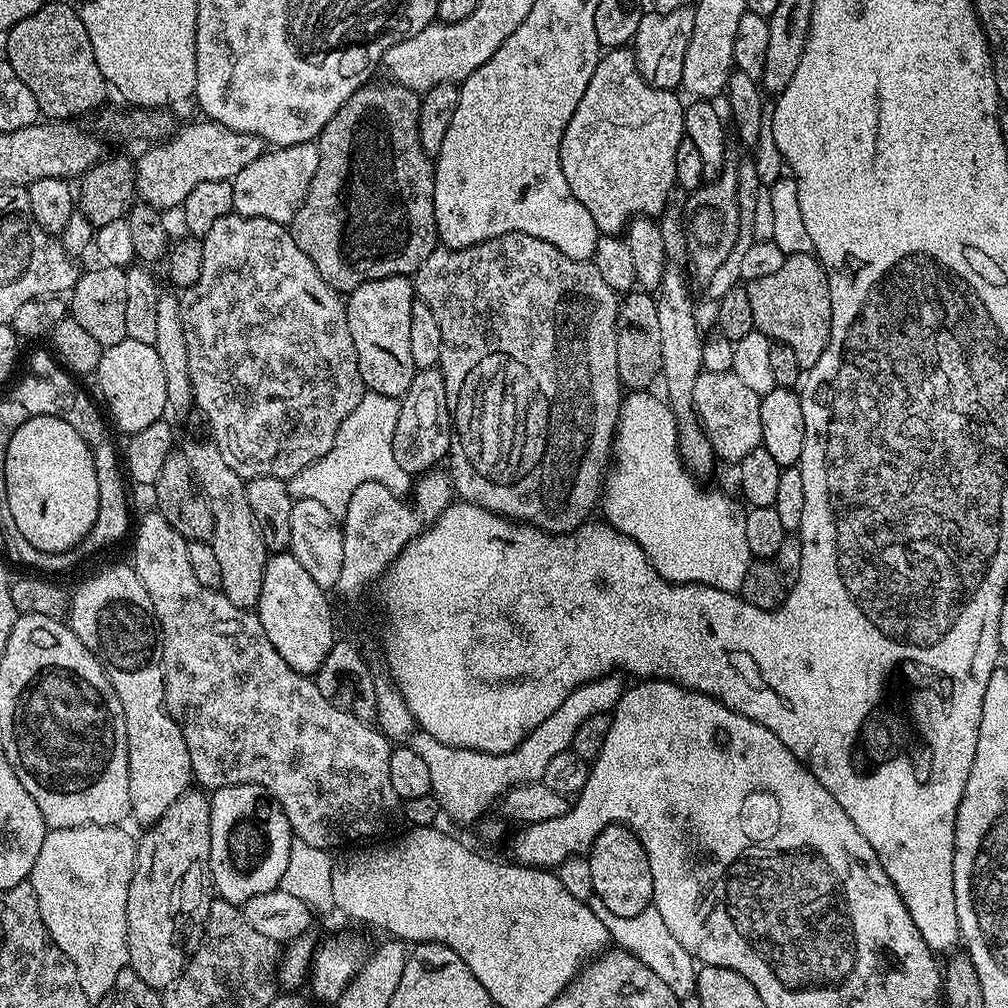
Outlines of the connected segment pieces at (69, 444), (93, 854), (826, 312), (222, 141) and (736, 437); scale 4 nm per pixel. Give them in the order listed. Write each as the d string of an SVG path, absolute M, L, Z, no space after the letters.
M29 416L24 422L24 428L16 431L16 440L12 440L12 445L8 448L8 497L10 497L10 507L12 512L16 512L16 524L18 531L24 532L24 537L32 540L34 546L39 548L73 548L83 545L84 539L88 537L88 532L94 526L98 518L98 474L94 470L94 458L92 451L86 446L82 434L70 426L70 422L62 422L62 418L53 416Z
M87 824L77 828L54 828L49 830L42 842L42 850L38 850L38 862L34 862L34 870L30 877L30 883L34 894L38 898L38 910L42 914L42 922L50 934L50 938L74 962L78 970L78 982L82 982L82 990L86 993L86 998L90 1001L101 1000L104 996L112 992L114 982L118 978L118 970L122 970L128 963L128 927L126 926L126 902L130 894L130 878L134 878L134 866L136 865L136 845L137 841L132 840L132 836L127 832L127 827L111 824L110 826L98 826L97 824Z
M812 252L785 255L782 267L764 278L747 285L750 311L754 314L755 331L766 334L769 340L790 346L801 369L816 365L826 350L832 325L830 286L824 267Z
M211 122L203 123L188 124L185 128L183 125L171 138L153 143L149 147L152 149L142 153L140 161L135 161L136 196L143 203L161 210L179 209L194 186L202 182L231 180L238 170L250 166L254 158L266 151L264 140L254 134L242 134Z
M701 371L698 382L694 382L694 398L692 406L696 409L696 419L699 420L701 428L708 436L708 441L713 453L724 460L729 460L732 466L739 465L750 450L761 447L762 438L762 414L760 413L760 396L749 390L731 371L707 372Z

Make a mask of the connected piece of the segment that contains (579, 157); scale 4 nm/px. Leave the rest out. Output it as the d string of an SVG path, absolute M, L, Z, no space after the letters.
M631 47L613 48L601 55L590 78L590 86L586 86L586 94L582 94L578 110L574 110L574 118L570 118L564 128L560 147L562 174L566 174L566 182L574 198L590 210L597 233L605 236L623 233L628 221L635 216L659 217L668 204L668 196L677 187L674 154L678 150L678 142L686 139L685 105L680 104L676 95L675 91L667 88L651 88L644 81Z

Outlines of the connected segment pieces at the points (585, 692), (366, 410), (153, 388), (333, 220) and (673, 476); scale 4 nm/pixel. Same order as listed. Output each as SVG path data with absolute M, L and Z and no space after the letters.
M609 674L586 682L581 688L575 688L566 698L566 702L562 702L562 706L558 706L558 710L554 710L554 714L550 714L550 718L546 718L542 726L530 733L520 743L520 747L502 754L446 746L430 734L413 731L410 747L422 754L426 761L426 767L430 770L431 795L439 802L441 813L445 817L449 816L456 824L475 825L485 815L483 812L488 806L503 797L511 788L543 781L548 763L558 754L571 749L578 726L582 726L586 718L594 718L594 714L608 714L615 709L626 687L626 680L623 679L625 680L623 675Z
M365 391L362 402L358 402L358 406L350 410L350 418L342 422L331 450L318 458L318 462L306 466L306 470L294 474L288 480L293 501L318 502L326 506L330 514L342 518L346 514L346 506L350 506L354 490L366 482L378 482L397 494L407 493L413 487L413 477L402 470L402 466L398 466L392 449L394 426L398 426L399 413L400 400L397 397Z
M126 339L114 346L104 349L94 373L96 384L104 395L103 407L108 407L107 415L112 415L111 423L131 434L138 430L146 430L150 422L165 419L164 411L170 408L166 398L166 374L162 371L162 361L158 358L155 344L134 342Z
M369 82L363 88L358 89L350 98L346 98L344 105L326 122L326 126L318 137L318 170L314 174L314 182L310 182L310 190L298 210L298 214L292 220L290 231L294 242L298 242L298 250L314 262L318 274L329 286L338 293L347 294L352 292L362 282L367 280L377 280L378 278L390 278L391 276L411 277L430 258L430 254L438 247L438 237L436 235L436 219L434 218L434 167L433 157L422 150L422 142L418 138L418 114L420 113L420 96L404 88L401 84L383 82L376 84Z
M632 390L623 397L620 419L616 421L612 477L610 472L602 488L603 519L622 535L635 540L654 570L669 584L705 584L723 592L739 593L742 578L746 578L746 570L754 559L750 546L746 546L745 505L739 499L731 500L720 492L707 492L696 485L697 477L680 459L676 415L667 399L659 400L654 393Z

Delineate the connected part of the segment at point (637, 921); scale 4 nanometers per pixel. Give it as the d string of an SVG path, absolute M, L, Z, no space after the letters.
M595 894L587 901L594 914L602 920L602 925L611 936L611 943L617 949L628 952L642 966L646 966L654 972L670 988L674 995L681 998L693 995L696 991L697 961L693 960L687 950L670 934L666 922L662 922L662 914L658 914L655 906L642 910L642 914L634 914L634 918L618 918L612 916L606 906L602 906L602 898Z

